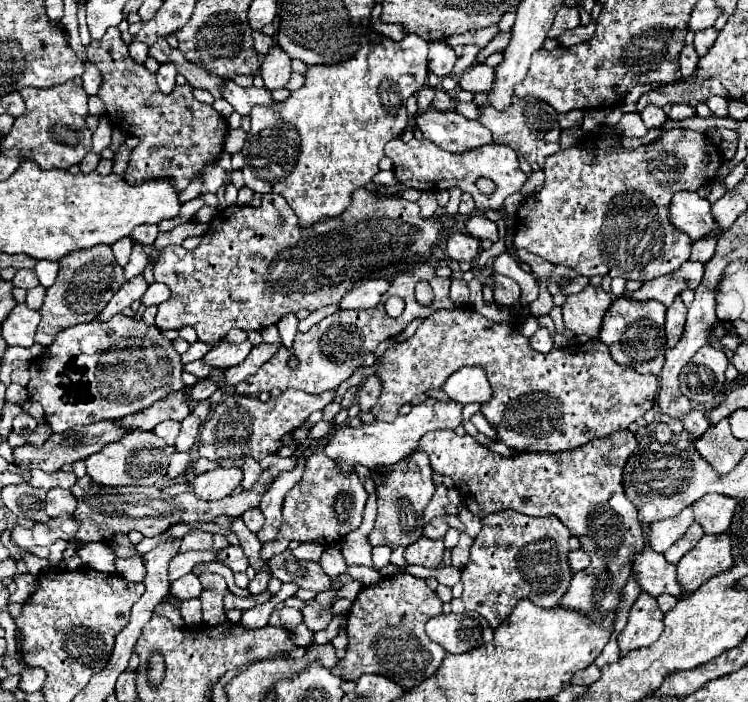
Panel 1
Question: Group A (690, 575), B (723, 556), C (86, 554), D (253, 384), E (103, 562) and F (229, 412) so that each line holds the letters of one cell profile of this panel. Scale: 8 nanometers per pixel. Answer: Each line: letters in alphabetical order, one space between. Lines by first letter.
A B
C E
D
F

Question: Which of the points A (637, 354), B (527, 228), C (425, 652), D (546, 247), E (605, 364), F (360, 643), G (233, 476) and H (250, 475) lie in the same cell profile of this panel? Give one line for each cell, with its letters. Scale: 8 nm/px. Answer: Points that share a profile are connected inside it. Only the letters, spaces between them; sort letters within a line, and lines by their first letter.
A
B D
C F
E
G
H

